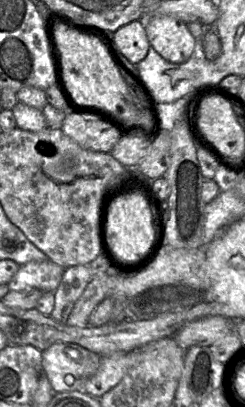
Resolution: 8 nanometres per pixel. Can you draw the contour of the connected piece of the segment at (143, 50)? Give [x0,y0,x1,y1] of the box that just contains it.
[110,20,150,65]

